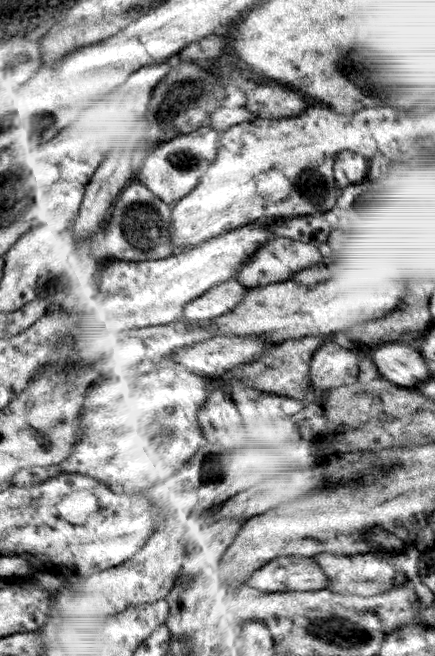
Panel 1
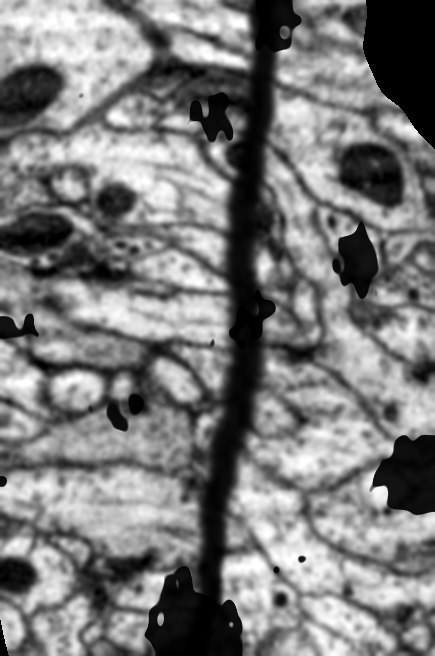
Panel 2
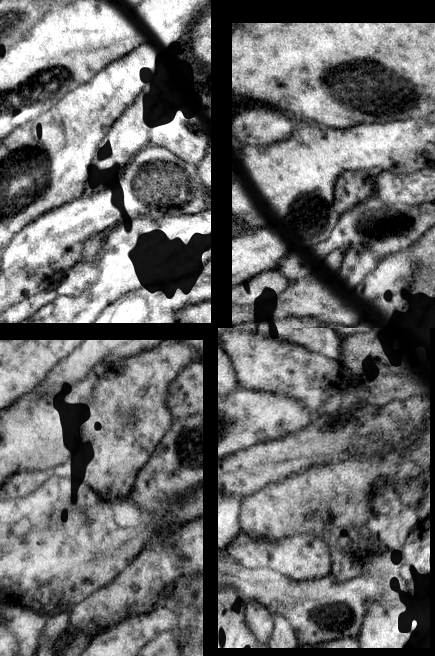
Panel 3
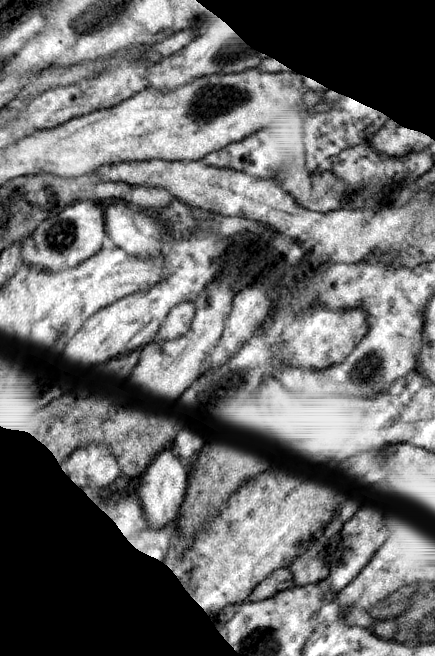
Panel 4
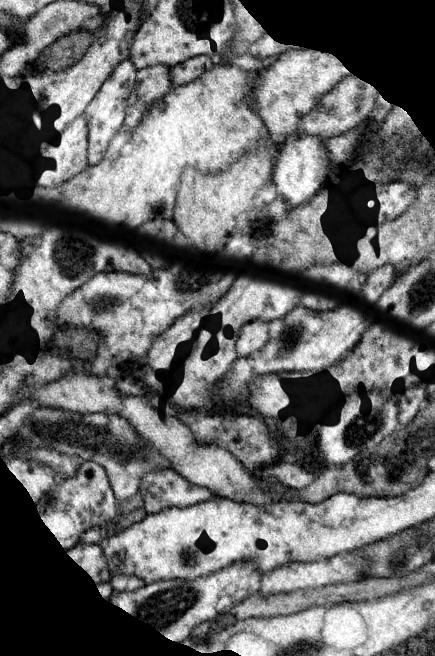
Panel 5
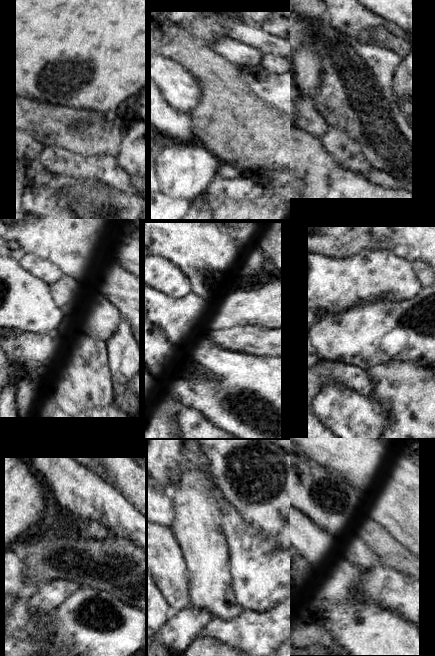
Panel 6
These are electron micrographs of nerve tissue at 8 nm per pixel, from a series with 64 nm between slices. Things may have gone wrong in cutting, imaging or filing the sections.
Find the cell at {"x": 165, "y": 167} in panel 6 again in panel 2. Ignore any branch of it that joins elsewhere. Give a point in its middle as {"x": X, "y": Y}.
{"x": 72, "y": 391}

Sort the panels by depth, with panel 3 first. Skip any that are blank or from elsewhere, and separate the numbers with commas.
3, 1, 2, 4, 5, 6

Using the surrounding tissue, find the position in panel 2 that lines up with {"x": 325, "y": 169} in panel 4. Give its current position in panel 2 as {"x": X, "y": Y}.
{"x": 392, "y": 306}

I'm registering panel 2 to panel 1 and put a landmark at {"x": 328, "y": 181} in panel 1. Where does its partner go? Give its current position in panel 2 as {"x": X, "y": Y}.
{"x": 95, "y": 198}

